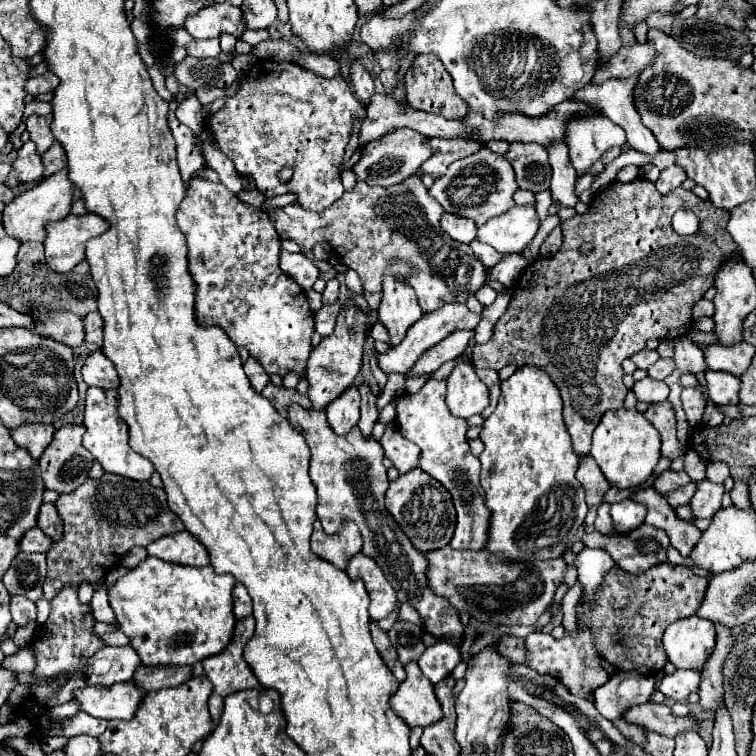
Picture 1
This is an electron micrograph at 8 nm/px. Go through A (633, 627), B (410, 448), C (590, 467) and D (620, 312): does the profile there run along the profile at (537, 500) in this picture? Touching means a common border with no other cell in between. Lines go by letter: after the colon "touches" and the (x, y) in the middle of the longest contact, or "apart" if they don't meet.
A: apart
B: apart
C: touches (580, 483)
D: touches (561, 401)

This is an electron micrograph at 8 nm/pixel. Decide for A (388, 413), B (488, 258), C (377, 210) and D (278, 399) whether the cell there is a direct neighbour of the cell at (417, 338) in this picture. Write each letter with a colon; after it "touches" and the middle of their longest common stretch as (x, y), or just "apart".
A: apart
B: apart
C: touches (444, 304)
D: apart

